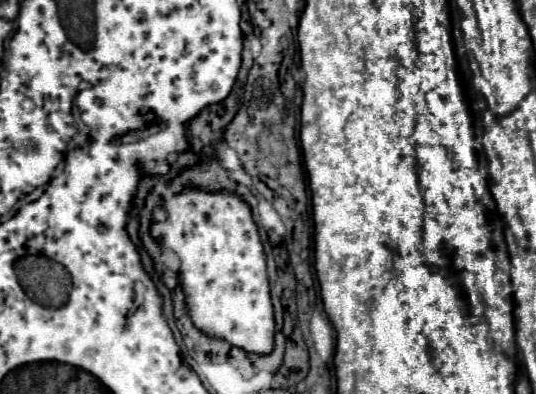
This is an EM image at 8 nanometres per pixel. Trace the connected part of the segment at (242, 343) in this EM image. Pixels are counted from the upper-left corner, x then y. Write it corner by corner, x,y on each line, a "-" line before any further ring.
184,187
178,195
166,199
160,209
164,211
164,221
154,219
150,225
150,235
162,249
174,251
180,259
180,287
184,291
186,311
194,327
200,333
222,339
246,353
272,353
276,333
274,307
266,275
266,255
250,205
230,191
212,193
200,187

